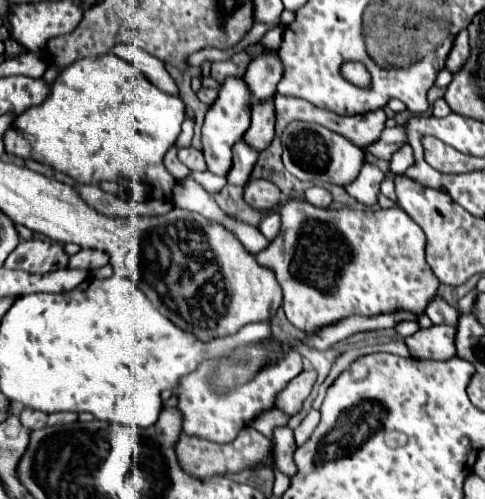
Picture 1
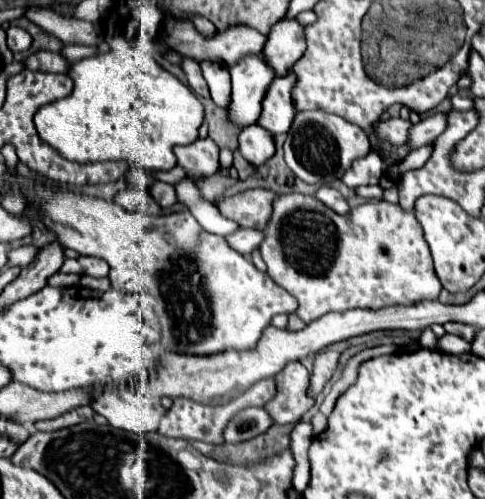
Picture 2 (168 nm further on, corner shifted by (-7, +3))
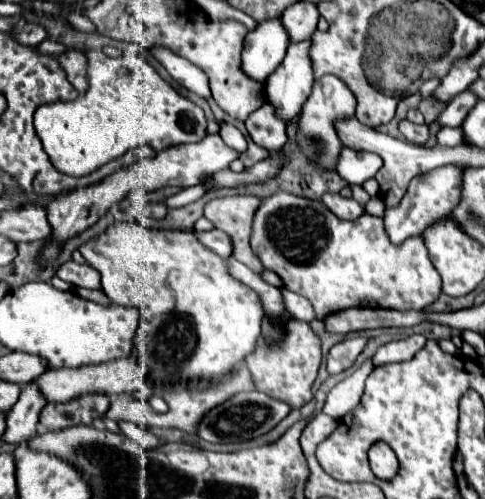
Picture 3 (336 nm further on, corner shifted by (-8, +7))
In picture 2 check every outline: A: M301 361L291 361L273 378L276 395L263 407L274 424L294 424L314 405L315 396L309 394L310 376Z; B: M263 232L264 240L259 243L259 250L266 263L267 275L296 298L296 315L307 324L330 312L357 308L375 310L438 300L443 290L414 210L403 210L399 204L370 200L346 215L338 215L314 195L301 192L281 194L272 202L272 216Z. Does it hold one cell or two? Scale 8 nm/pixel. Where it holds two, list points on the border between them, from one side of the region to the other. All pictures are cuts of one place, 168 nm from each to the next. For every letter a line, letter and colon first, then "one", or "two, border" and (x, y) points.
A: one
B: one

